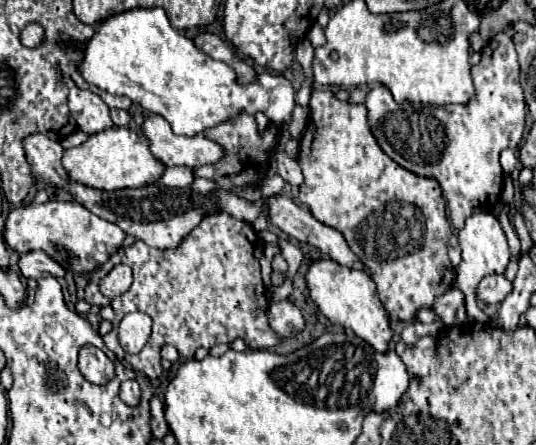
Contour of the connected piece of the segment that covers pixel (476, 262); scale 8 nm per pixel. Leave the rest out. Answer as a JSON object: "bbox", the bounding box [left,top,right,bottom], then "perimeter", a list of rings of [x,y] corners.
{"bbox":[455,212,511,322],"perimeter":[[[479,212],[479,214],[473,214],[465,220],[465,226],[459,230],[459,244],[461,244],[463,258],[461,258],[459,266],[455,268],[455,286],[459,290],[463,290],[463,294],[465,294],[467,320],[483,322],[483,312],[477,308],[477,302],[475,302],[475,290],[477,290],[483,276],[505,272],[505,266],[509,264],[509,258],[511,258],[507,238],[505,238],[505,232],[503,232],[499,220],[493,214]]]}

